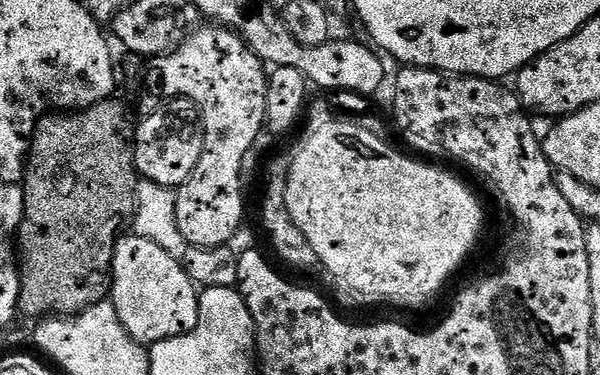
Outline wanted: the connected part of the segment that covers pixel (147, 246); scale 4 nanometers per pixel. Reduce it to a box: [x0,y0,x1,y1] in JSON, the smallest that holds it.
[108,235,198,346]

